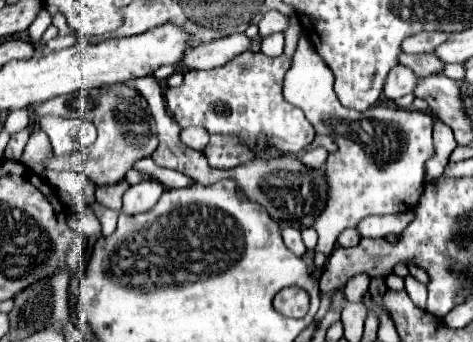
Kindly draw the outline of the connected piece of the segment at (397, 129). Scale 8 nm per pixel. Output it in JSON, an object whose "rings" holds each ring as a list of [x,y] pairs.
{"rings":[[[302,34],[296,54],[292,58],[292,66],[284,78],[284,98],[296,100],[296,106],[304,110],[306,118],[316,128],[316,134],[332,134],[334,142],[338,144],[338,152],[330,154],[326,160],[326,178],[328,178],[328,188],[330,188],[328,202],[322,214],[318,216],[318,222],[314,222],[314,228],[318,232],[316,252],[322,252],[326,256],[334,250],[334,244],[340,232],[350,226],[356,226],[362,218],[374,216],[374,214],[382,216],[382,214],[414,210],[426,186],[426,162],[436,154],[434,142],[432,142],[434,120],[430,114],[410,110],[410,108],[388,108],[388,106],[372,106],[366,112],[356,112],[356,110],[344,108],[338,102],[332,84],[334,84],[332,70],[322,62],[314,46]]]}

